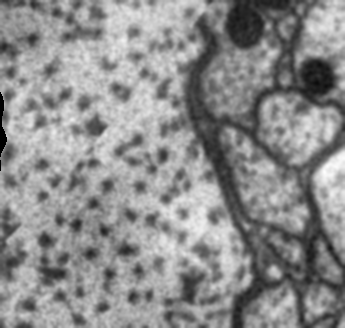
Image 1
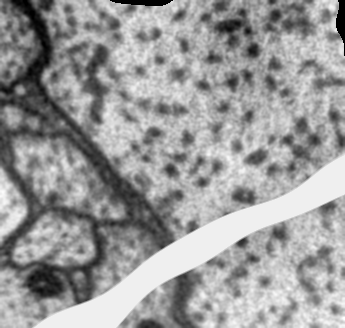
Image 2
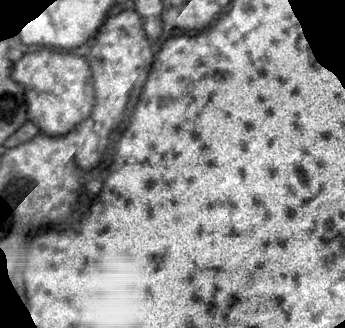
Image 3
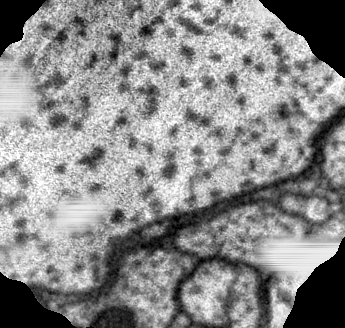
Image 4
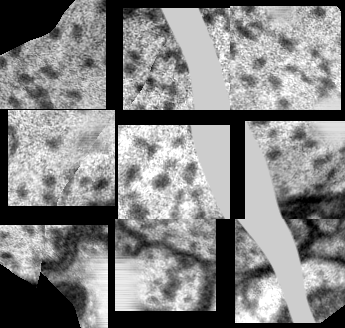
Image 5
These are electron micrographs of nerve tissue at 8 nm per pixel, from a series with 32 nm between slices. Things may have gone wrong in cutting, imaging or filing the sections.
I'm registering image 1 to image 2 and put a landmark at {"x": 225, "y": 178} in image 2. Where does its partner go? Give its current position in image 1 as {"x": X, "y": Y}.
{"x": 116, "y": 136}

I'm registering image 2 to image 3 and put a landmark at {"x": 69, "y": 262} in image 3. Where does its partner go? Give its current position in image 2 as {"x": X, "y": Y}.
{"x": 223, "y": 299}

